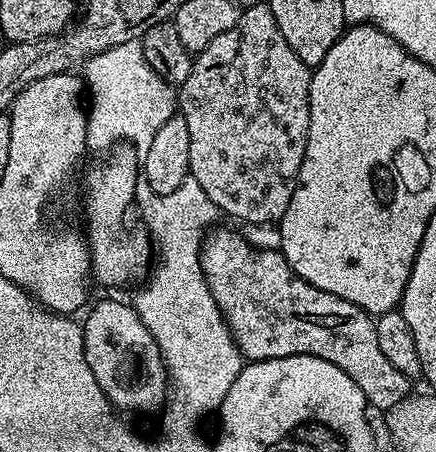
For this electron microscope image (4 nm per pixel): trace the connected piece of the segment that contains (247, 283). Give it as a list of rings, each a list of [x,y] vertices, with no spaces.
[[[213,227],[205,236],[204,243],[200,246],[200,265],[210,286],[210,294],[220,313],[224,315],[232,335],[236,337],[240,355],[245,361],[291,356],[326,358],[326,362],[334,362],[334,366],[338,366],[343,372],[350,374],[350,378],[354,378],[365,401],[373,409],[376,407],[386,410],[390,406],[398,406],[402,398],[409,396],[413,391],[413,381],[398,374],[398,370],[390,366],[386,354],[382,354],[382,349],[378,346],[376,321],[369,313],[346,302],[346,298],[338,298],[326,290],[318,290],[307,284],[301,276],[294,274],[285,253],[275,248],[257,248],[247,235],[239,236],[228,228],[220,227]]]

